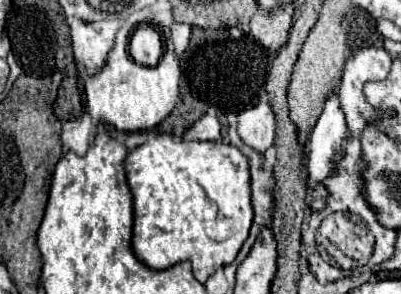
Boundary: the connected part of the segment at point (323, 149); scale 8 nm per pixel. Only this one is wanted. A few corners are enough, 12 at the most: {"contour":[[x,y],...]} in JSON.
{"contour":[[334,90],[310,136],[308,206],[324,208],[320,184],[346,138]]}

